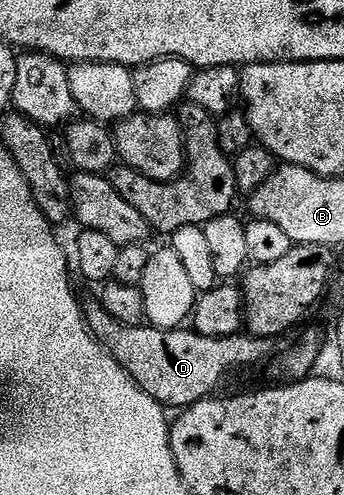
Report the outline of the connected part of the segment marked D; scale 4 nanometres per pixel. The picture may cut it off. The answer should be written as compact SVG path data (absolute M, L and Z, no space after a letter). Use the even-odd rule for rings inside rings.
M96 299L85 300L82 308L93 339L124 368L138 388L169 410L180 411L211 398L228 373L239 365L260 365L272 353L273 342L268 339L248 335L204 337L188 327L154 329L147 324L123 325Z

